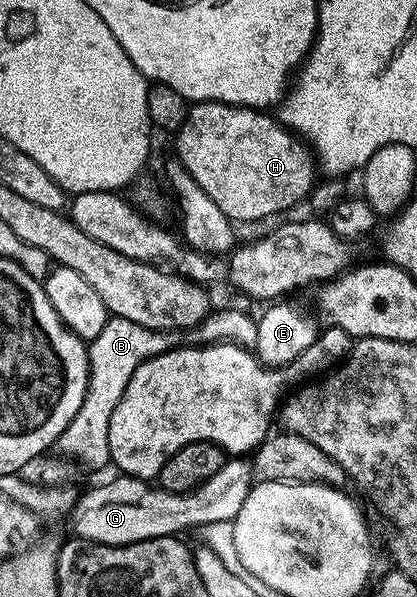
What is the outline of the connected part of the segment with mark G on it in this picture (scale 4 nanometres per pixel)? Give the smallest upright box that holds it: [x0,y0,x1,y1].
[69,457,253,545]

